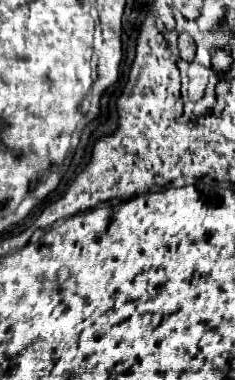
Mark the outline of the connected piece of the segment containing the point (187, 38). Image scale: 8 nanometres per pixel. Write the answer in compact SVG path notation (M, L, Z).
M188 33L178 35L179 56L181 59L192 61L196 53L196 44Z

